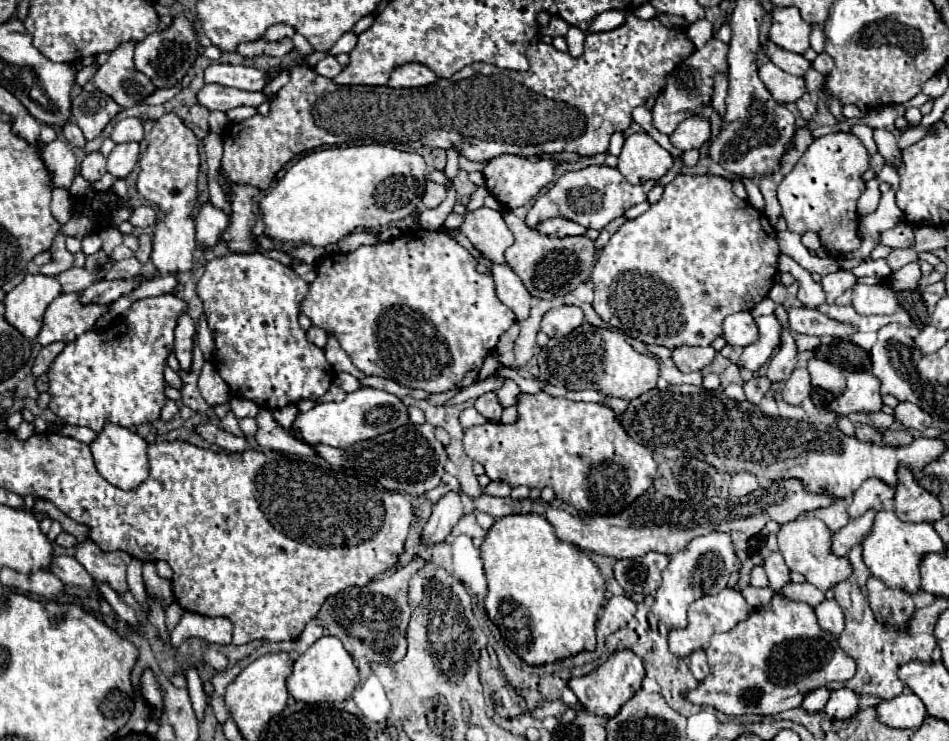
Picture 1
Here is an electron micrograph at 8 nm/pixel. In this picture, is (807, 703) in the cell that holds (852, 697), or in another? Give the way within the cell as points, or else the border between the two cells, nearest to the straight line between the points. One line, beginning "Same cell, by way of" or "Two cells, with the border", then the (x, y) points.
Two cells, with the border (823, 713), (824, 708), (826, 707), (828, 700), (830, 699), (831, 691)

